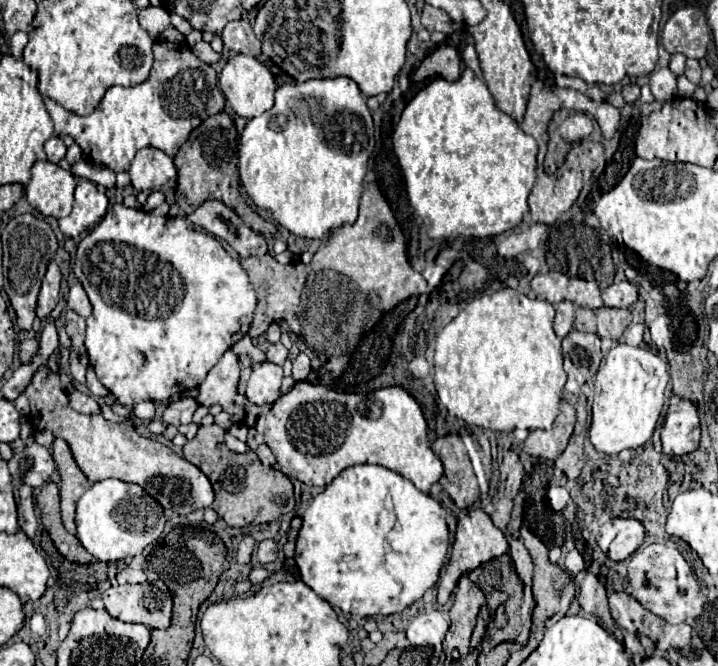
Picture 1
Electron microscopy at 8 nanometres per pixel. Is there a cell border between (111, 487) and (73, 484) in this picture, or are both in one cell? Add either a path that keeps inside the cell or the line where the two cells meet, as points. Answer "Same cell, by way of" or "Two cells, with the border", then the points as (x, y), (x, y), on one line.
Two cells, with the border (77, 535), (75, 523), (77, 503), (82, 494), (90, 488), (91, 484)

